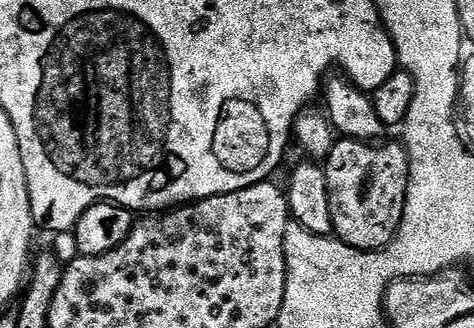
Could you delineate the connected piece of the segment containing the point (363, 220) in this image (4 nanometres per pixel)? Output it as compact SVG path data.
M348 139L338 142L323 161L336 240L366 251L385 249L395 239L403 219L409 194L409 152L401 143L385 145Z

